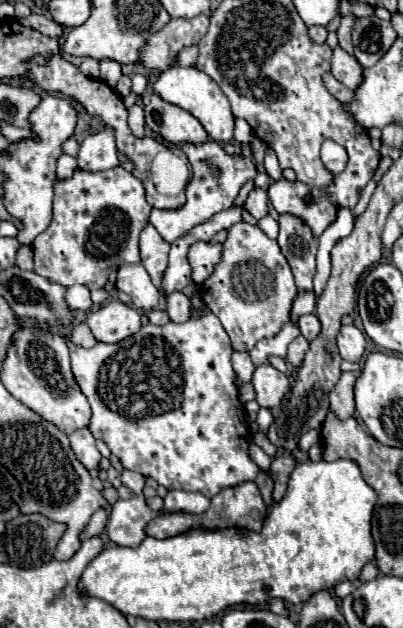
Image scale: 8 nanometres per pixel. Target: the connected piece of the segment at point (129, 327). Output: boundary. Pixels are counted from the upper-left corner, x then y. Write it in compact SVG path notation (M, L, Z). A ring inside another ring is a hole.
M110 301L98 311L88 313L86 325L90 327L96 341L120 343L140 329L140 313L122 301Z

